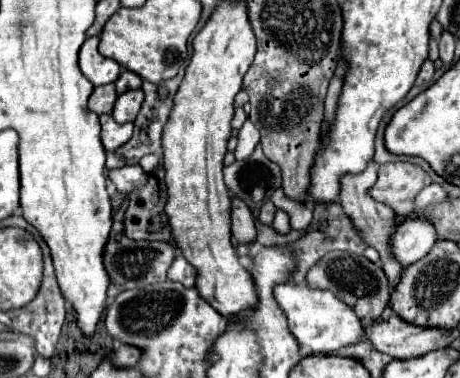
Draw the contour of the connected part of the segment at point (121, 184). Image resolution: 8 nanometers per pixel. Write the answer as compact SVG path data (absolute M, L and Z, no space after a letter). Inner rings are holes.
M121 166L121 168L109 168L109 180L119 192L129 192L133 186L141 186L145 182L147 174L143 172L141 166Z

